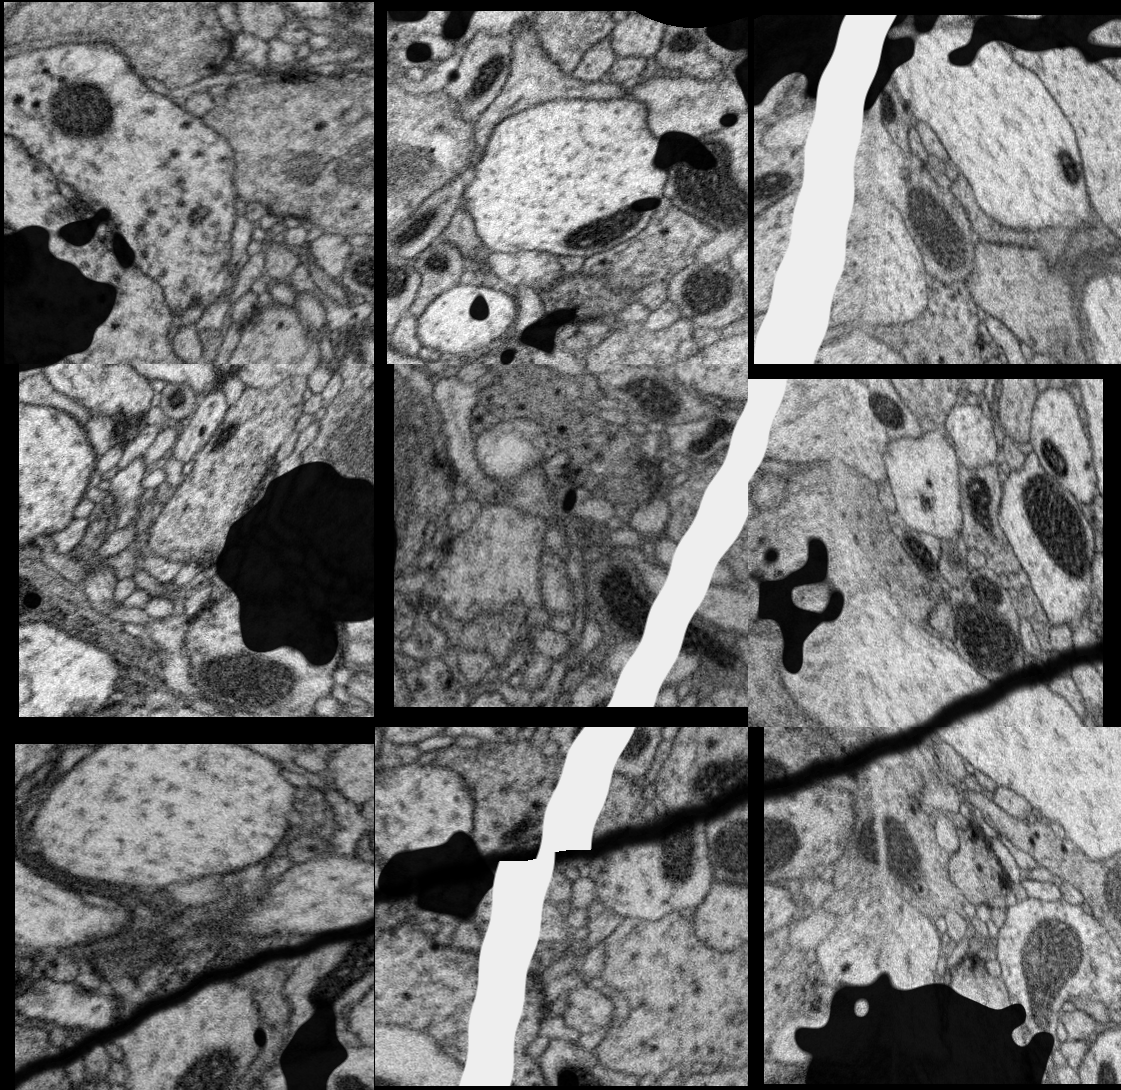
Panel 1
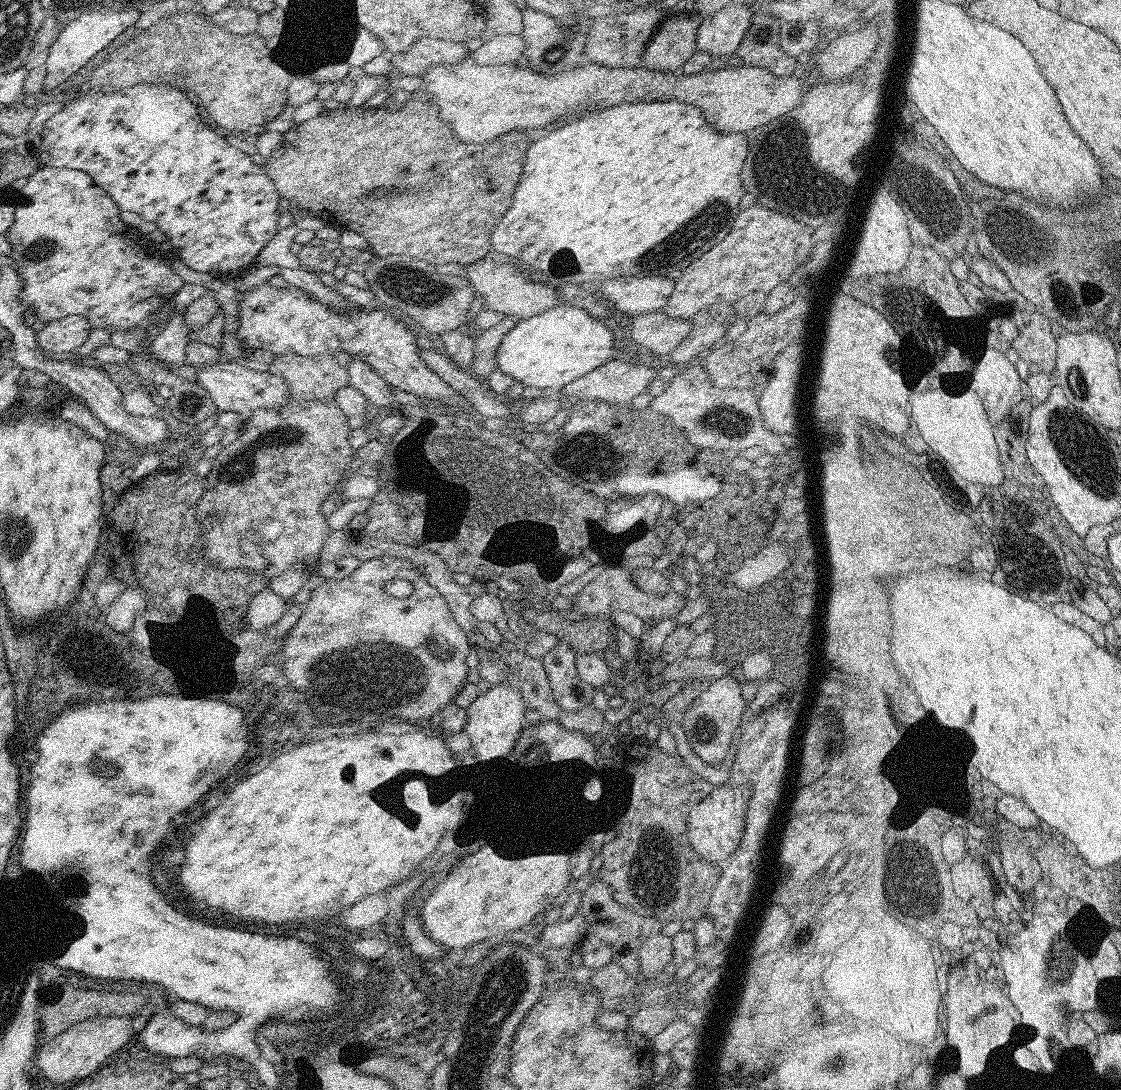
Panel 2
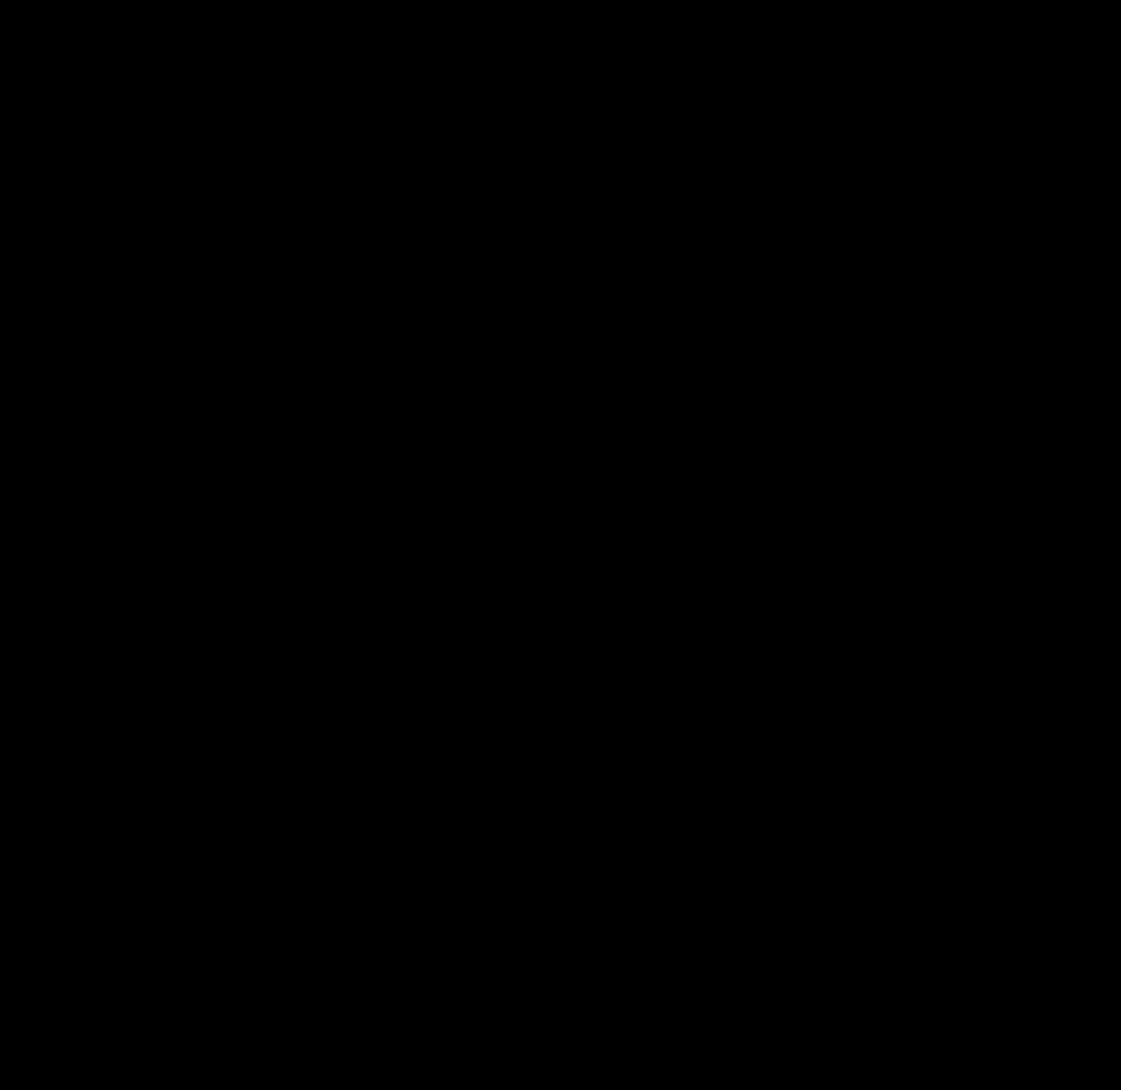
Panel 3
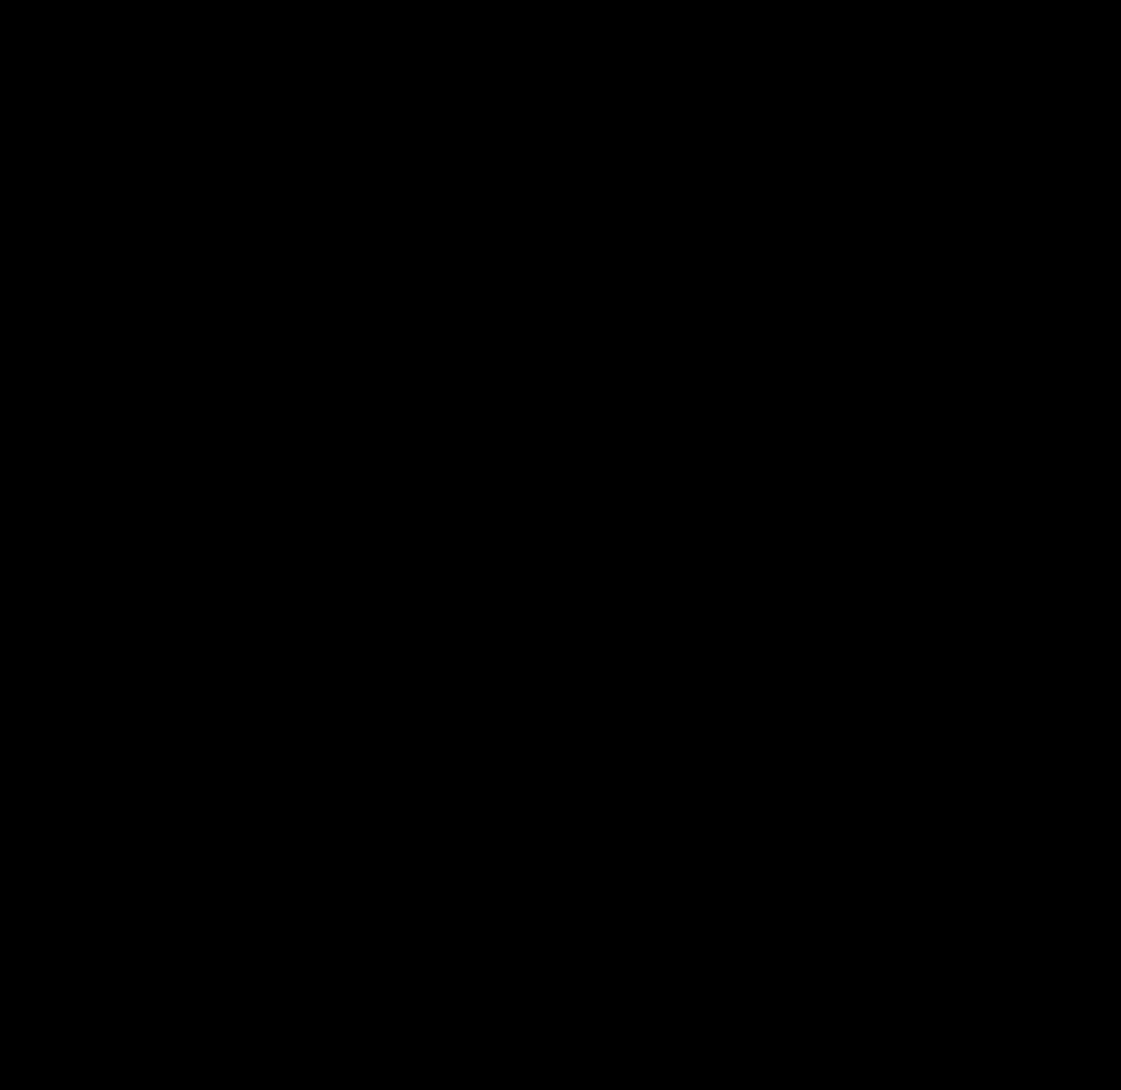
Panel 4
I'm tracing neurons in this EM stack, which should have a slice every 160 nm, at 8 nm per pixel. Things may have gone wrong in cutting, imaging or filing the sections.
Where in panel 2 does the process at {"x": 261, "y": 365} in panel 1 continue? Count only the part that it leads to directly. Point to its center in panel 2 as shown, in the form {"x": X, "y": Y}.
{"x": 310, "y": 378}

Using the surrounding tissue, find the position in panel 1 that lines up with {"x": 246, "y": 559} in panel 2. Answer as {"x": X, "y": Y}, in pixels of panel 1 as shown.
{"x": 203, "y": 544}

